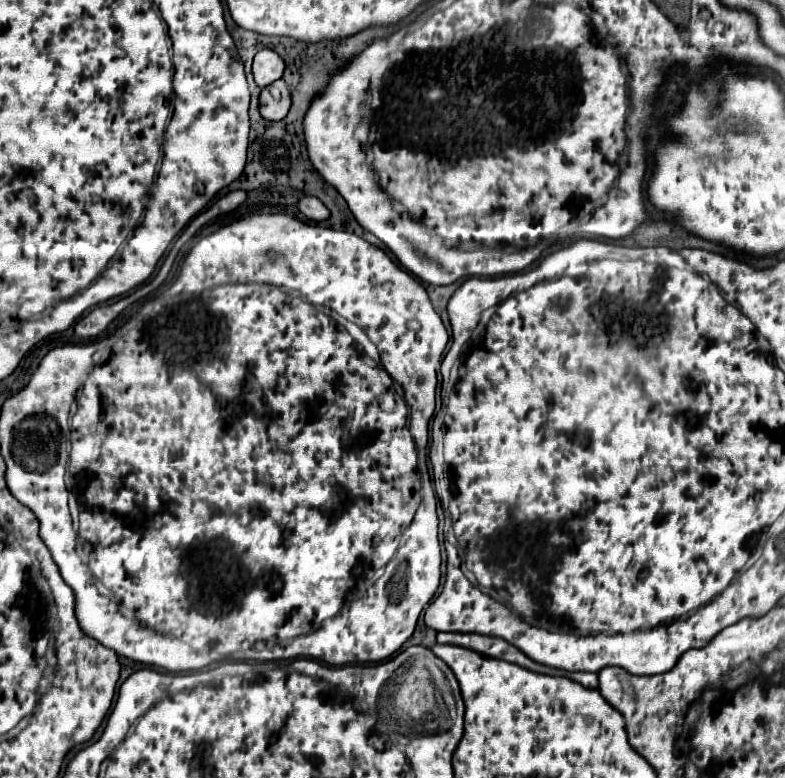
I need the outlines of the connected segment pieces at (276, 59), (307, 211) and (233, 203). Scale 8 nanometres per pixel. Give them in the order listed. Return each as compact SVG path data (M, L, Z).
M271 49L259 51L253 59L253 79L259 87L267 87L273 81L281 79L283 69L285 69L283 59L277 53L273 53Z
M305 195L305 197L299 199L297 207L299 207L299 211L301 211L307 219L313 219L313 221L323 221L323 219L329 217L329 209L327 209L317 197Z
M231 191L227 193L225 197L221 197L217 203L221 203L221 213L229 213L233 211L235 207L239 207L243 201L245 201L247 193L245 191Z

